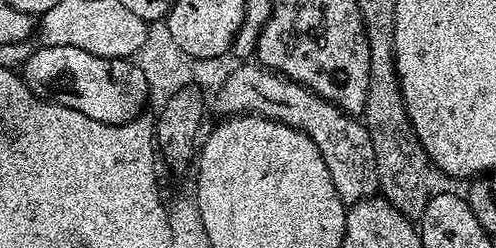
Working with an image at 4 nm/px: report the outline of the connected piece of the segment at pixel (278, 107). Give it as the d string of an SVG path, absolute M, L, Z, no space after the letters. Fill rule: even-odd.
M247 61L230 72L228 79L218 89L217 96L219 96L220 105L227 110L227 113L264 115L266 119L276 119L279 123L289 125L298 131L304 131L313 141L313 145L317 145L317 149L321 149L321 157L325 157L325 165L329 165L329 177L333 177L333 185L345 201L369 199L379 191L373 141L369 141L366 127L356 116L346 114L339 107L334 107L329 101L313 94L308 87L302 87L300 83L274 74L264 69L258 62Z

